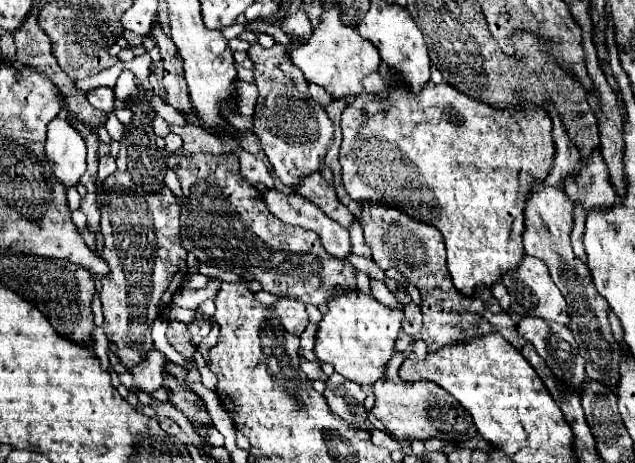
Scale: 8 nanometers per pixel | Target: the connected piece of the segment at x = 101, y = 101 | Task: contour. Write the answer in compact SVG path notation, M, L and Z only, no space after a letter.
M96 87L96 89L88 91L86 99L94 109L100 109L104 113L114 111L114 91L108 89L108 87Z

